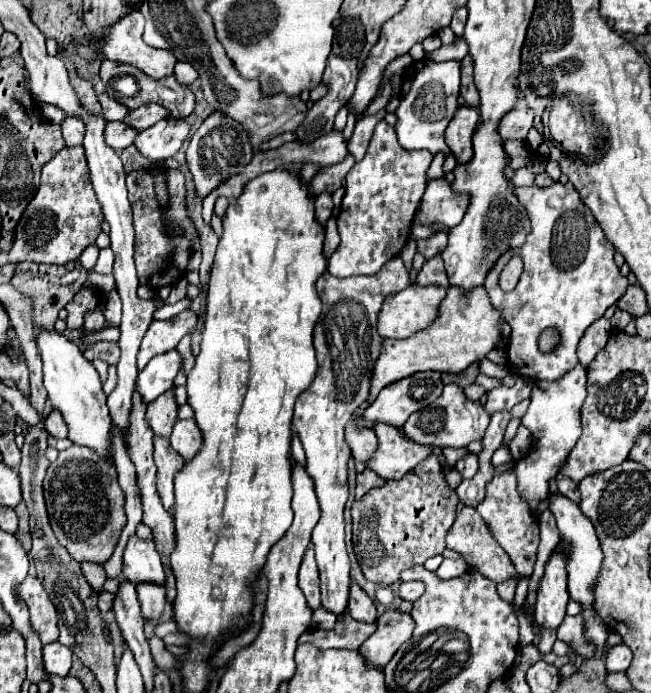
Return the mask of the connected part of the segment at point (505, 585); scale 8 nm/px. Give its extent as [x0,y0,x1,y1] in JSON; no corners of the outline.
[497,580,517,602]

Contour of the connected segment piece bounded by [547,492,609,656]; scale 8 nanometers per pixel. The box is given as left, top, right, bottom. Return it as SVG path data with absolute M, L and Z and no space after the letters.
M551 492L549 494L549 510L553 512L555 520L557 520L557 528L563 536L563 542L569 544L569 556L567 556L567 574L569 574L569 594L573 600L581 602L583 612L581 616L585 618L587 624L587 638L597 646L597 656L601 656L601 650L605 646L605 640L609 636L609 626L605 626L605 622L599 618L597 610L595 610L595 602L593 602L593 584L595 578L599 576L599 568L601 568L601 560L603 560L603 552L599 548L599 540L595 536L593 524L589 522L589 518L585 518L585 514L581 514L581 508L571 502L567 496L559 494L559 492Z

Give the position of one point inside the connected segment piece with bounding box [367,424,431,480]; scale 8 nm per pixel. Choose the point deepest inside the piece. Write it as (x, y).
(395, 455)

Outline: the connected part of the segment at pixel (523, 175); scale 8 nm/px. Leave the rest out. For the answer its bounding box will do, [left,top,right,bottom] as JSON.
[509,168,535,186]

